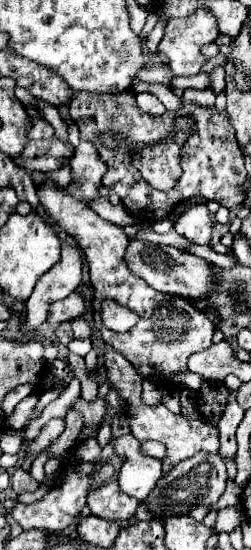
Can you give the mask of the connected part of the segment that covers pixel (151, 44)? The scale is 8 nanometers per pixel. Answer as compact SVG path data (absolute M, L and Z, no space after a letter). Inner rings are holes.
M160 19L157 22L155 28L145 39L145 45L147 49L151 51L153 54L157 53L157 46L163 37L166 23L167 21L165 21L164 19Z

